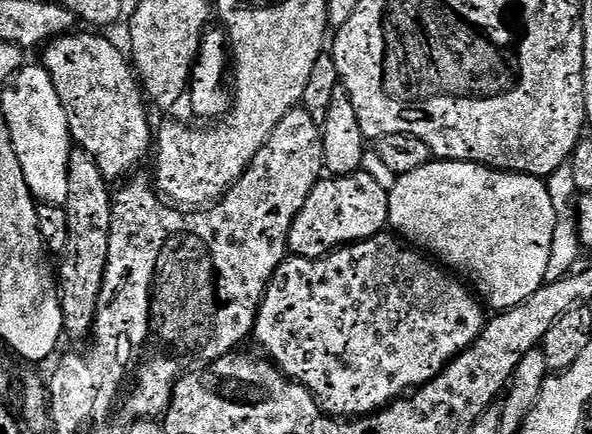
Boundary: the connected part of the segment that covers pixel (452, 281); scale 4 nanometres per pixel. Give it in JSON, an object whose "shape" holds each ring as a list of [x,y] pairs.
{"shape":[[[380,233],[368,239],[362,239],[360,243],[341,247],[329,255],[321,256],[320,259],[300,259],[298,257],[284,259],[263,295],[259,312],[255,318],[253,339],[263,346],[264,353],[262,352],[262,354],[274,363],[287,378],[295,380],[318,399],[320,407],[328,416],[370,417],[384,410],[396,399],[406,396],[412,389],[421,388],[431,379],[435,379],[444,367],[448,367],[452,360],[463,351],[467,351],[477,341],[477,337],[483,332],[485,307],[473,294],[470,286],[467,286],[468,288],[463,286],[467,285],[462,278],[456,277],[446,266],[432,261],[422,250],[416,249],[410,242],[400,238],[398,234]]]}

